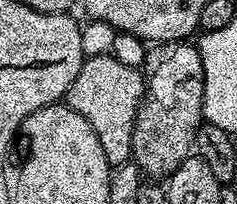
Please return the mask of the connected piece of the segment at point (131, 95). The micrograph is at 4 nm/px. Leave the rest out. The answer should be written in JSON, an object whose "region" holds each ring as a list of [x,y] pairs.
{"region":[[[99,53],[96,57],[88,56],[83,62],[81,71],[77,71],[77,79],[69,87],[65,104],[77,111],[89,127],[93,127],[97,140],[105,150],[105,159],[111,166],[123,165],[132,160],[133,127],[135,112],[143,99],[145,77],[131,65],[126,65],[119,57],[110,57],[107,53]]]}

